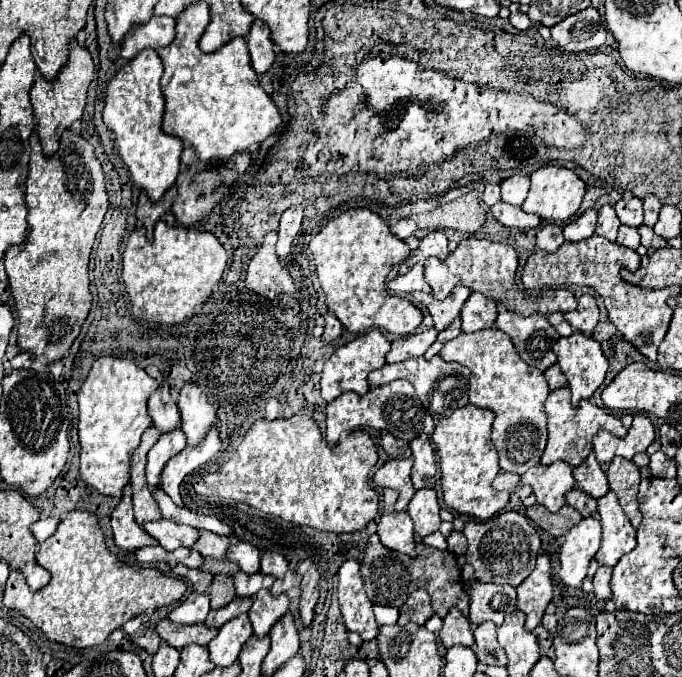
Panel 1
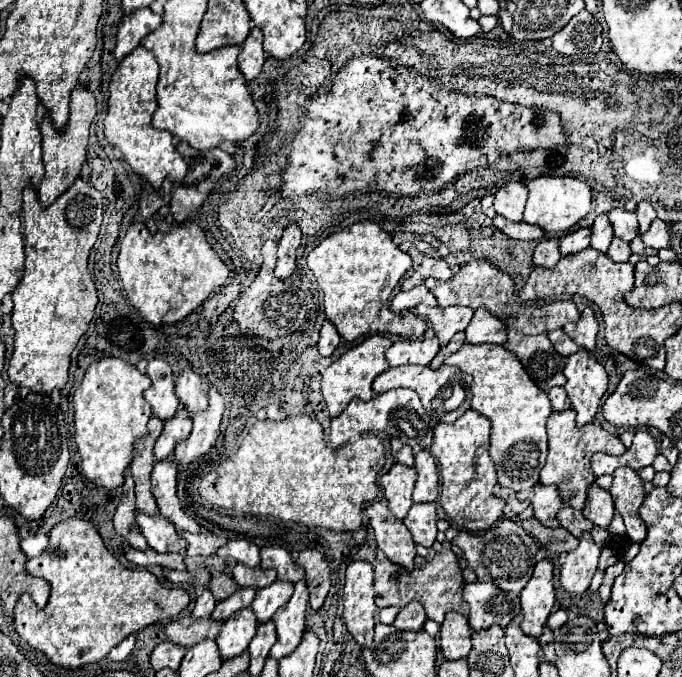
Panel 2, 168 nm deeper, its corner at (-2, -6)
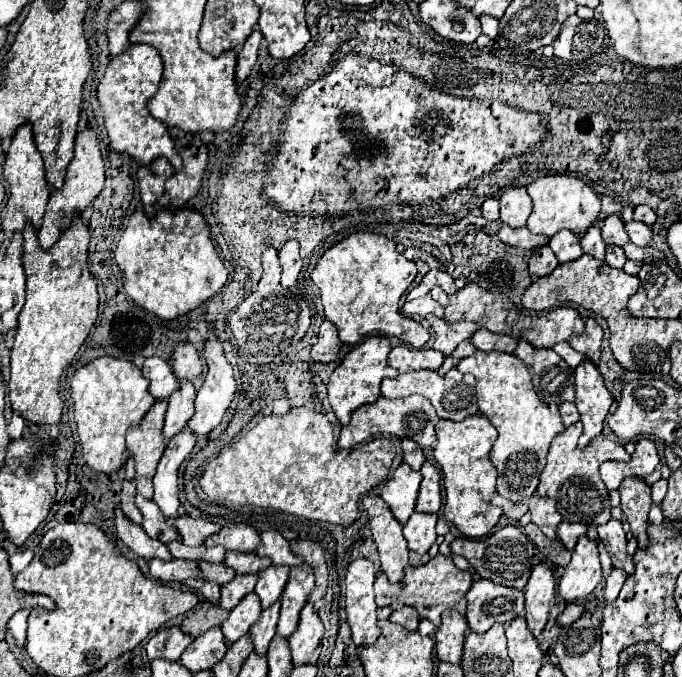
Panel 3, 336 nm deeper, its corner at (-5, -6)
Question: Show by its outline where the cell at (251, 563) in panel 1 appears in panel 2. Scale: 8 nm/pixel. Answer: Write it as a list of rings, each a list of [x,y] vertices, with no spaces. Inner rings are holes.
[[[230,540],[224,548],[216,550],[218,556],[232,556],[242,564],[256,568],[260,564],[260,548],[250,540]]]

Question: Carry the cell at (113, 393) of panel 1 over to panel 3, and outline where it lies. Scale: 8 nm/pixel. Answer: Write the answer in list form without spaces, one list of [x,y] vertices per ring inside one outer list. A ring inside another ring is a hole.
[[[101,356],[77,368],[69,380],[69,386],[85,462],[95,472],[117,472],[123,466],[125,432],[129,428],[137,428],[147,410],[155,404],[155,398],[147,392],[149,380],[133,362],[113,356]]]

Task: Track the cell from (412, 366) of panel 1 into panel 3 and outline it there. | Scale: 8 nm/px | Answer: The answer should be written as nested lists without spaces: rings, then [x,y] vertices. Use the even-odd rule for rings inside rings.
[[[451,368],[445,376],[439,376],[433,370],[413,370],[407,374],[399,374],[397,378],[385,378],[381,382],[381,396],[385,398],[397,398],[397,396],[409,396],[409,394],[421,394],[425,396],[439,418],[461,422],[463,418],[477,412],[477,398],[475,398],[475,384],[471,374],[463,374],[457,368]]]

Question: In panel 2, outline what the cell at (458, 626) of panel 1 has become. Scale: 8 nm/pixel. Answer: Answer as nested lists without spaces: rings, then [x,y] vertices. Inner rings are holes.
[[[446,612],[438,638],[438,646],[444,658],[446,660],[466,658],[472,648],[470,636],[472,636],[472,628],[468,624],[468,618],[458,612]]]

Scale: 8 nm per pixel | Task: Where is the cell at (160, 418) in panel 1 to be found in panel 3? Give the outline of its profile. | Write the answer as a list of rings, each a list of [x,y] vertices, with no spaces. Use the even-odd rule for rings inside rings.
[[[147,358],[143,364],[143,376],[151,380],[149,394],[155,400],[169,400],[169,396],[179,388],[179,380],[175,378],[171,366],[163,358]]]

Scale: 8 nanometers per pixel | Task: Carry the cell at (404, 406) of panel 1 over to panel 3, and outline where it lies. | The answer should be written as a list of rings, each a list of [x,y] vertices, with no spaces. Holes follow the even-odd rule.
[[[411,394],[407,398],[395,398],[395,400],[381,396],[377,402],[363,404],[355,412],[351,412],[351,422],[341,428],[337,444],[341,448],[353,448],[369,438],[391,434],[391,436],[399,436],[399,438],[411,438],[421,448],[429,448],[437,440],[435,426],[433,426],[435,420],[437,420],[437,416],[433,414],[433,406],[429,404],[427,398],[423,398],[419,394]]]

